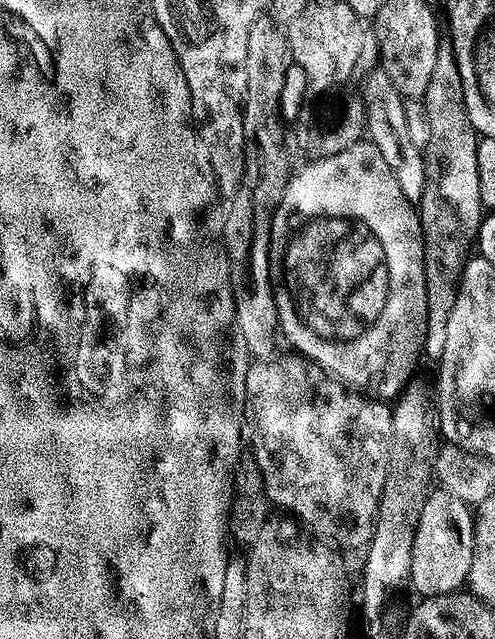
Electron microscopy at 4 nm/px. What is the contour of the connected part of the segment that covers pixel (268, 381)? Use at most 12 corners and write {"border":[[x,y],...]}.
{"border":[[297,352],[251,361],[266,497],[374,535],[393,409]]}

